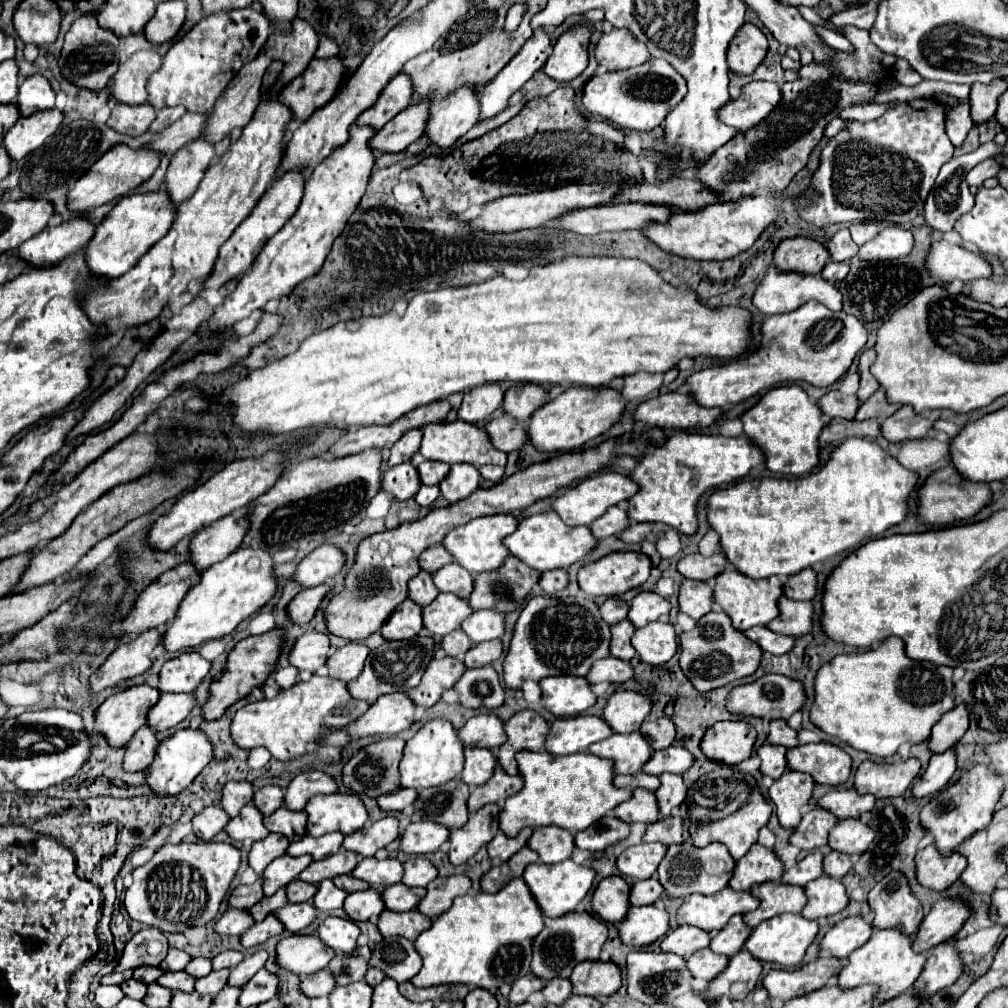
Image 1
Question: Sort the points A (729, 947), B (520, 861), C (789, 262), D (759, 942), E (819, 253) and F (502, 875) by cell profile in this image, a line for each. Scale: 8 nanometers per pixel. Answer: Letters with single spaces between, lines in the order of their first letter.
A
B F
C E
D

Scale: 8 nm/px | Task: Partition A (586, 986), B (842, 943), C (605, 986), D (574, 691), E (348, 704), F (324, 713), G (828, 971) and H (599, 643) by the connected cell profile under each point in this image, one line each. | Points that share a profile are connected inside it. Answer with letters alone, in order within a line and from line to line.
A C
B
D
E F
G
H

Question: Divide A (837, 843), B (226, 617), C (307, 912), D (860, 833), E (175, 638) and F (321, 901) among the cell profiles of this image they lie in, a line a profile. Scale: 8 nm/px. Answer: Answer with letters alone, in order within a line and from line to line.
A D
B E
C
F

